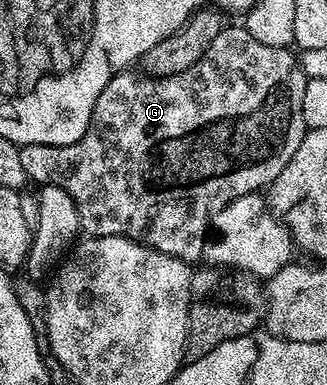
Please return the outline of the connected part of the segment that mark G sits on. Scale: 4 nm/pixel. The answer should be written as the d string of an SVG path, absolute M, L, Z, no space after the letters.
M225 26L217 38L213 38L213 46L205 50L205 54L189 70L181 70L181 74L172 76L148 76L139 70L124 70L119 72L101 90L101 98L97 98L97 106L93 106L91 127L75 144L65 146L49 146L48 144L24 144L19 149L21 166L28 181L35 180L39 186L51 185L65 190L76 204L79 215L80 229L88 237L93 236L124 236L136 240L139 244L149 246L161 254L176 256L178 260L197 262L203 260L203 247L207 241L207 233L211 231L211 219L216 216L229 202L241 198L250 192L259 192L268 185L263 176L277 178L281 170L297 154L297 146L301 146L303 135L309 131L305 118L301 114L301 101L305 94L308 78L303 72L300 57L291 48L265 46L249 34L246 27L231 28Z

